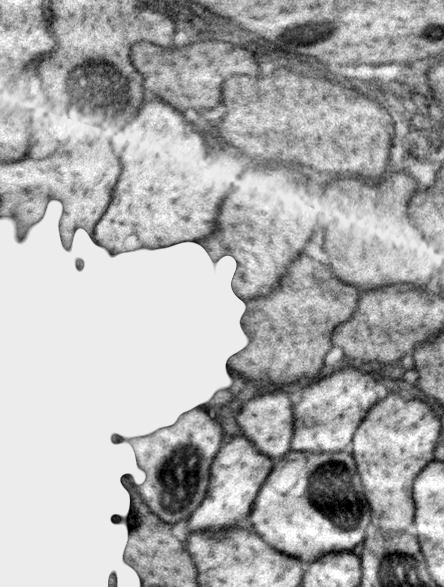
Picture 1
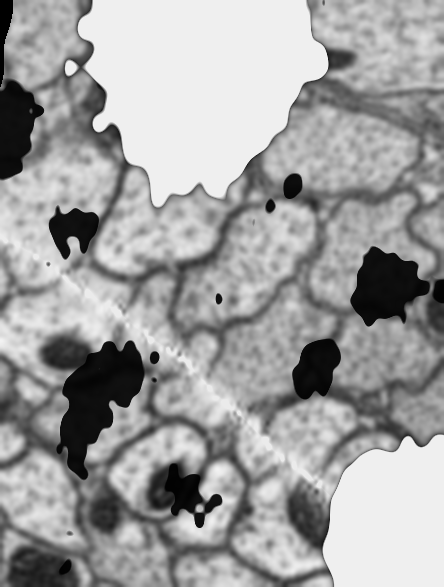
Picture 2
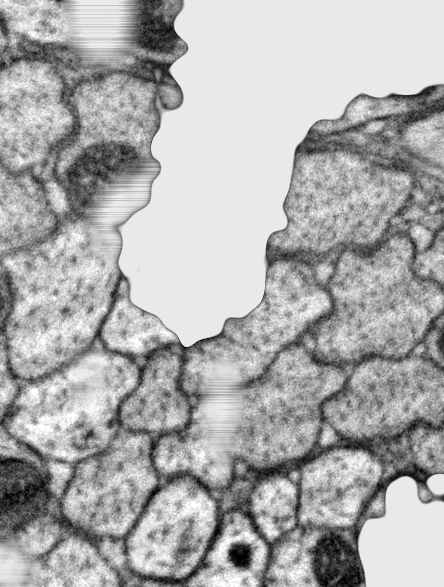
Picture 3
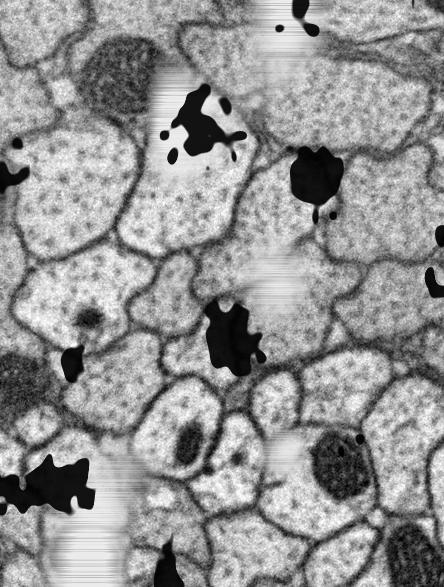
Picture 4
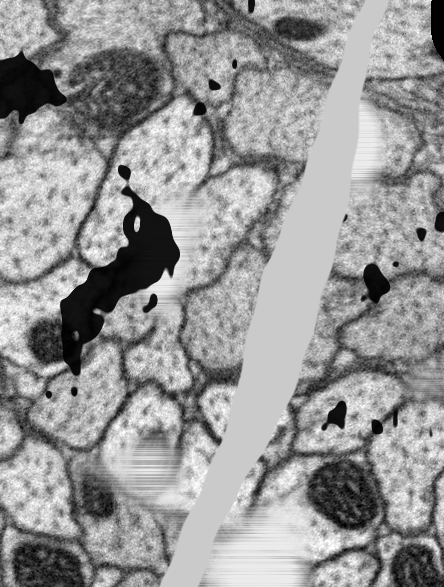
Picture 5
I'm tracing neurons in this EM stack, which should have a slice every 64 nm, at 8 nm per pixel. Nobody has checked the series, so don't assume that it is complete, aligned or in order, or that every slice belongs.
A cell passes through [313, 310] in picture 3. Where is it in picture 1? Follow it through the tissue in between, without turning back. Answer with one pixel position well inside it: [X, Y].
[272, 218]

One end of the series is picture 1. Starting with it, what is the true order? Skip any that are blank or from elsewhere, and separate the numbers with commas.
1, 5, 2, 4, 3

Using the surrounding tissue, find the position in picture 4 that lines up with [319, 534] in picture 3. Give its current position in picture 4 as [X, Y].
[322, 438]

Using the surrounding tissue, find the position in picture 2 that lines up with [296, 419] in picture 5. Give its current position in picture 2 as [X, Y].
[266, 428]

